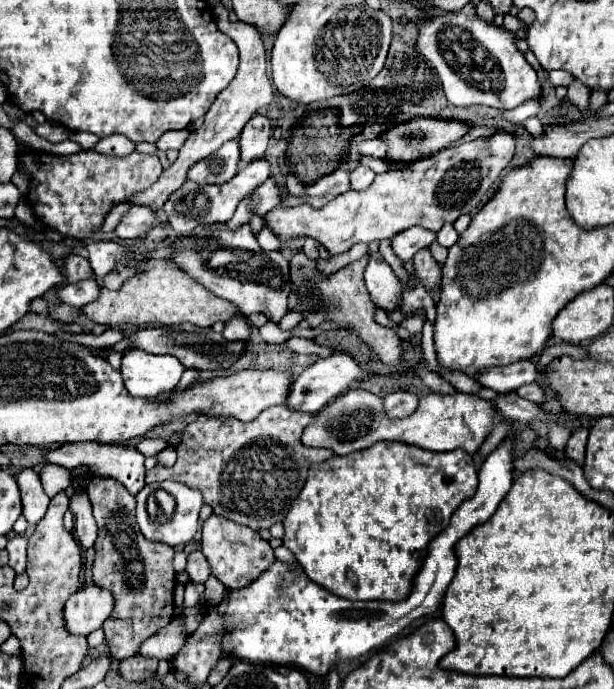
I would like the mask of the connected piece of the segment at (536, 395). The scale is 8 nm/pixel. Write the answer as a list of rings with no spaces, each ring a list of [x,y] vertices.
[[[535,383],[535,385],[525,385],[523,389],[517,389],[517,395],[523,397],[523,399],[529,399],[533,403],[543,403],[545,401],[545,387]]]

